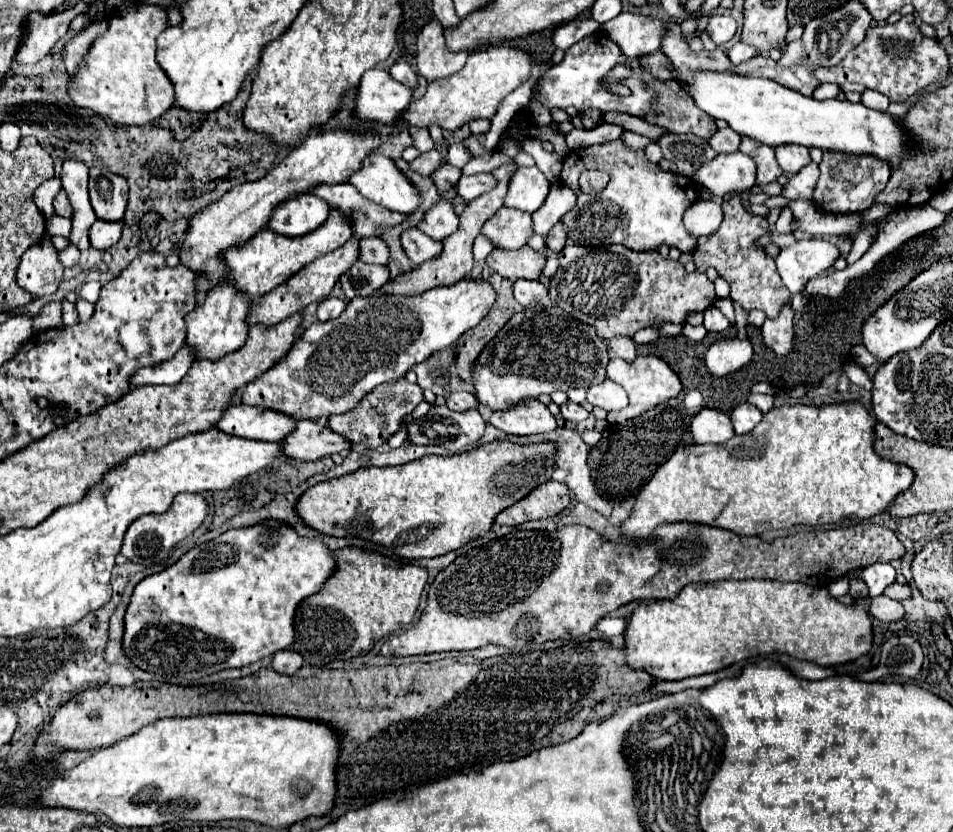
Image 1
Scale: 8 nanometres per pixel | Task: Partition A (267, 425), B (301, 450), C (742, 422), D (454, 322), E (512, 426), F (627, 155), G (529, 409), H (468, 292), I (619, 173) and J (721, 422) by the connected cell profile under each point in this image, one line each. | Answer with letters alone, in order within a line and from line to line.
A
B
C
D H
E G
F I
J

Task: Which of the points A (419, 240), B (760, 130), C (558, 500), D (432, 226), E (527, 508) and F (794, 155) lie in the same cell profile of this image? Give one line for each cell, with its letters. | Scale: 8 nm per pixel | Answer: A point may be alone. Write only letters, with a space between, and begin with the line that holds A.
A
B
C E
D
F

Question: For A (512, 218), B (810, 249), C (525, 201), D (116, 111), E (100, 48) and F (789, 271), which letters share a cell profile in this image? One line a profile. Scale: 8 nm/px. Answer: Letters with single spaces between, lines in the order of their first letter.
A
B F
C
D E

